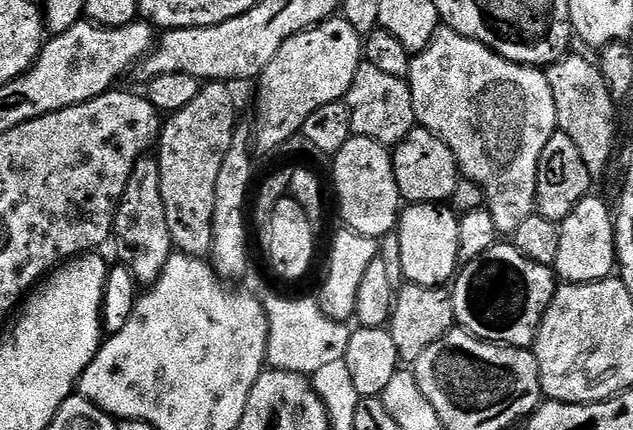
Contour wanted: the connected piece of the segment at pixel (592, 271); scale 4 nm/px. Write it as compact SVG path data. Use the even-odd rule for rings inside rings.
M596 194L583 196L570 210L565 220L559 221L558 258L554 271L565 284L593 284L607 280L617 271L616 222L611 207L607 208Z

